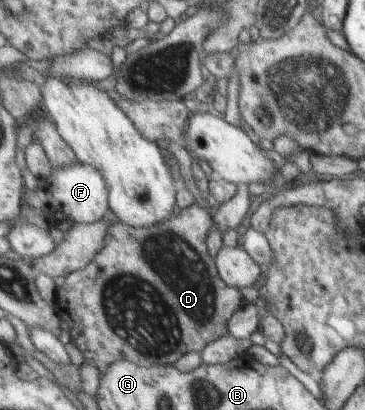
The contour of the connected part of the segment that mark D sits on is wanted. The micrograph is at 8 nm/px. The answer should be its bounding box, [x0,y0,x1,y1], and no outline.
[58,203,244,373]

